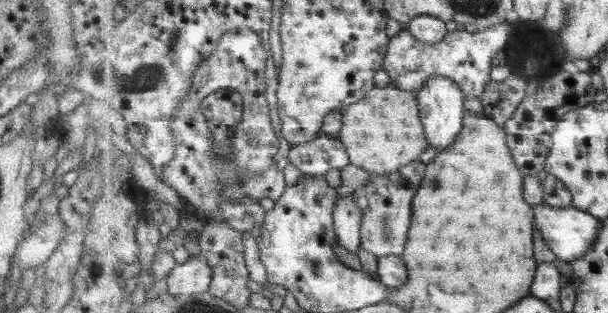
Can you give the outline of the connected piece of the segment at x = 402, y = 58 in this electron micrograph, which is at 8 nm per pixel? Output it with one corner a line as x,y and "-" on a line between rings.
512,18
478,30
478,33
471,34
465,30
449,32
445,40
435,45
419,42
409,29
401,30
390,39
389,51
384,56
384,70
390,75
392,85
402,90
418,93
427,78
442,75
456,81
466,97
481,97
493,80
491,59
503,50
513,33

